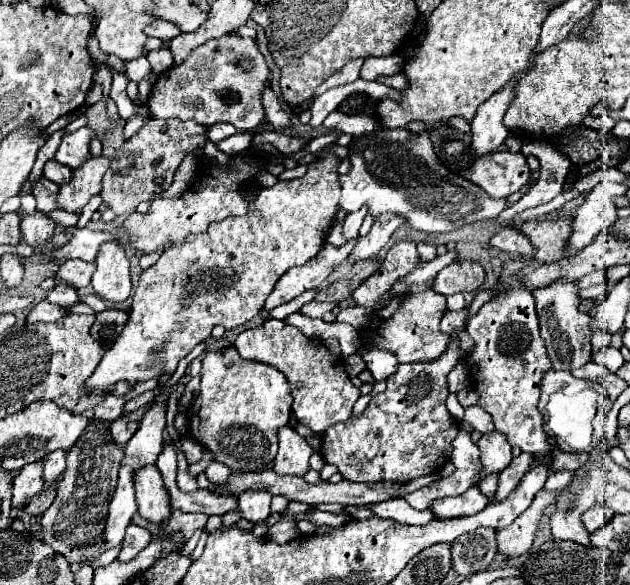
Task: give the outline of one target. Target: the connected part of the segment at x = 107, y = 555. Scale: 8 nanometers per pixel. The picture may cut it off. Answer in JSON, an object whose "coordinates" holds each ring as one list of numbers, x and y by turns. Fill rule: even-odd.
{"coordinates":[[119,545,116,548,113,548,111,550,107,550,104,553,102,553,100,556,98,556,92,563,89,563,90,566,93,569,102,567,102,566,107,566,110,563,112,563,114,560,117,559,117,556,121,550,122,546]]}

